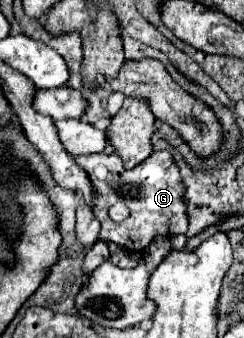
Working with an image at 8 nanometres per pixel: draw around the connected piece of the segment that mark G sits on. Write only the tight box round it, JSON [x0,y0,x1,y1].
[76,150,188,252]

